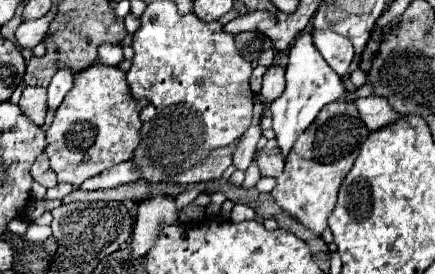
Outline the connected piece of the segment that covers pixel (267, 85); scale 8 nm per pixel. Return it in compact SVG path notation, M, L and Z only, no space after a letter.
M272 64L264 74L262 96L266 96L268 100L274 100L282 92L284 92L284 68L280 64Z

